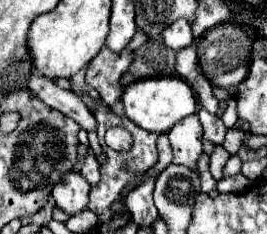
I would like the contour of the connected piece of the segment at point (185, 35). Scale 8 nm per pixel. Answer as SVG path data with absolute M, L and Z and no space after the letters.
M185 19L173 21L173 25L169 25L169 29L165 29L165 33L161 33L161 35L165 39L165 45L175 51L189 47L193 43L191 27L189 27L189 21L185 21Z

